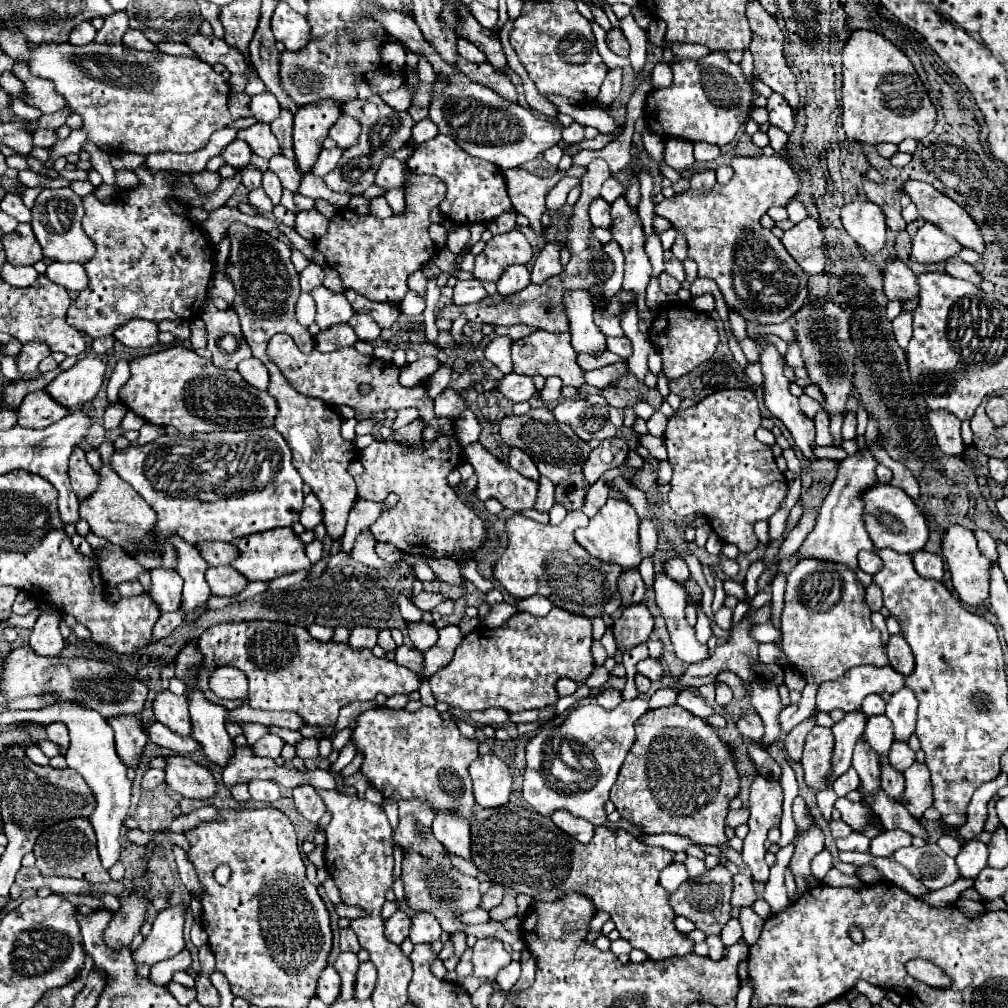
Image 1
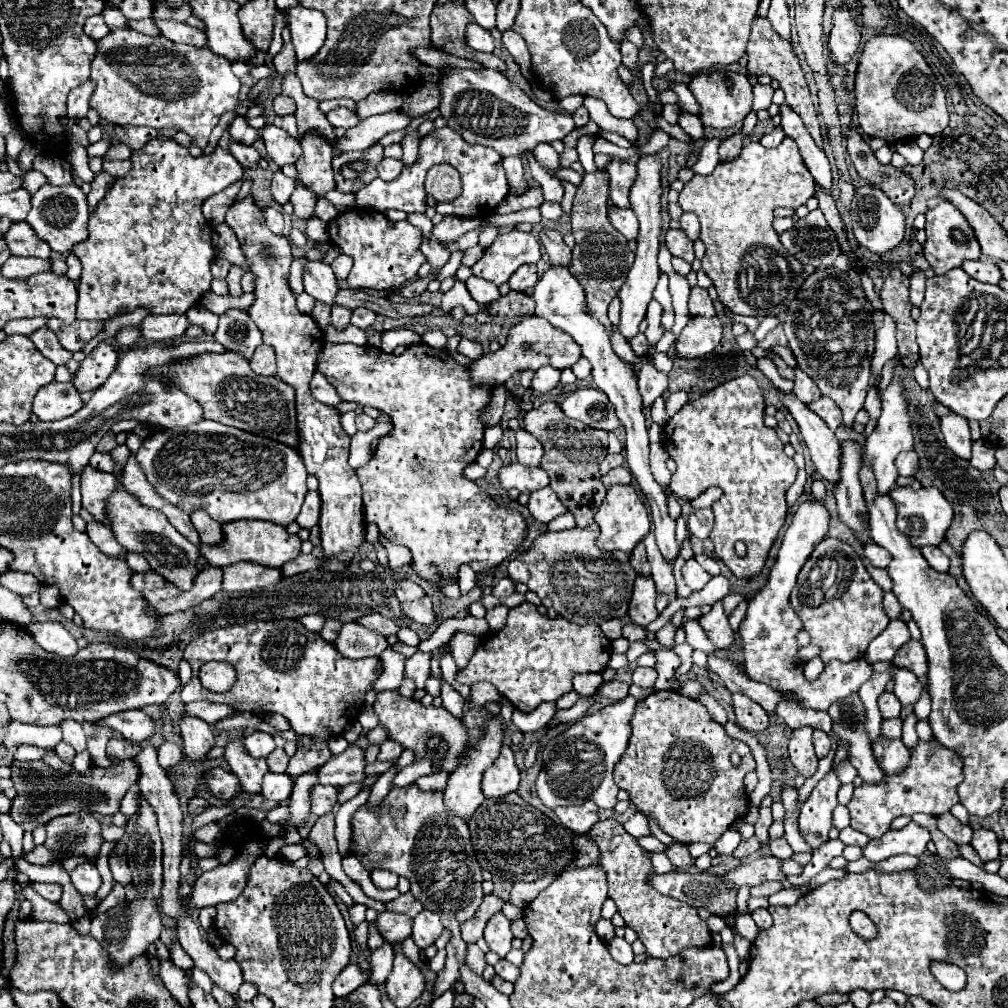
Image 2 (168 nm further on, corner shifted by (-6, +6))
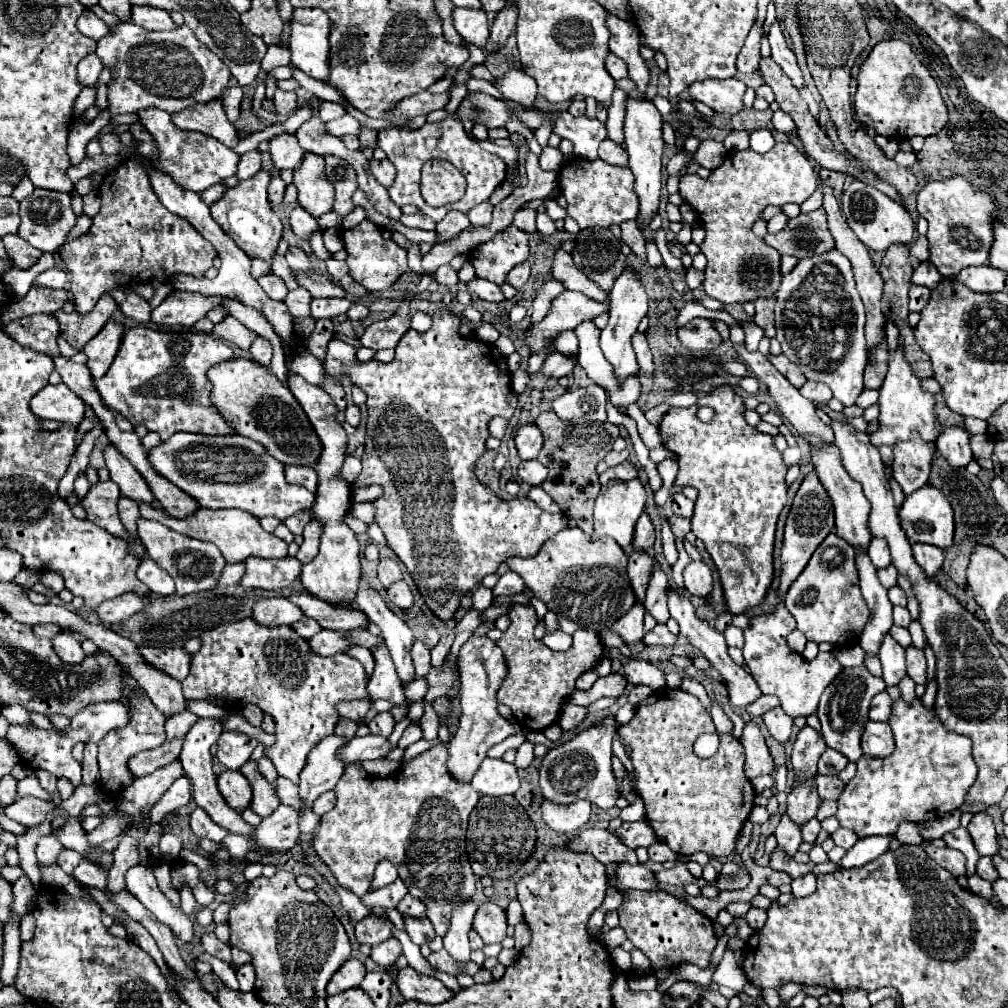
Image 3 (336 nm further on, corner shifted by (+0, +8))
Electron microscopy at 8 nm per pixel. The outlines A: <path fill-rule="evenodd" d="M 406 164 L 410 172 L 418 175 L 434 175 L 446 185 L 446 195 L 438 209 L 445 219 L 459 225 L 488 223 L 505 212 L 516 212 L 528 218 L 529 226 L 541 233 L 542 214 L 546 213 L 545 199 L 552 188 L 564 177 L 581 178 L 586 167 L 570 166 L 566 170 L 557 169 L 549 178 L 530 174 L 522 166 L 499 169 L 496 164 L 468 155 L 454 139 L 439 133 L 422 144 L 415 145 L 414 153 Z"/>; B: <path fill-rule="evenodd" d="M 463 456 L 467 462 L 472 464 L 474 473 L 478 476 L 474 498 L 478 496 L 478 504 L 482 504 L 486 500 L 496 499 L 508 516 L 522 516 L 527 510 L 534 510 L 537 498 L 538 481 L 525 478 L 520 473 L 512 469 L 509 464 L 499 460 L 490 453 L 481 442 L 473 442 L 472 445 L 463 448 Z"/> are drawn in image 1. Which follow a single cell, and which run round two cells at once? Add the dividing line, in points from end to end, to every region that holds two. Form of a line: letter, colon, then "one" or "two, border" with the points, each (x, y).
A: two, border (501, 169), (500, 173), (504, 178), (506, 191), (515, 211)
B: one

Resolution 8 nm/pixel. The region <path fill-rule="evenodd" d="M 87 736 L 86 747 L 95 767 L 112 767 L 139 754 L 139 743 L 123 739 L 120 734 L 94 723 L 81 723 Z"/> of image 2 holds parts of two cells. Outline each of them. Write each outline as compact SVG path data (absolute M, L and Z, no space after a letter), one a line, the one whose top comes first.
M83 722L81 725L87 736L87 751L90 752L89 754L95 767L109 768L117 765L116 760L109 759L107 747L109 746L109 740L111 738L119 739L120 734L105 727L95 726L94 723L90 722Z
M111 738L107 747L107 755L109 759L116 760L119 764L122 760L133 759L139 754L139 743L131 743L131 741L123 739Z

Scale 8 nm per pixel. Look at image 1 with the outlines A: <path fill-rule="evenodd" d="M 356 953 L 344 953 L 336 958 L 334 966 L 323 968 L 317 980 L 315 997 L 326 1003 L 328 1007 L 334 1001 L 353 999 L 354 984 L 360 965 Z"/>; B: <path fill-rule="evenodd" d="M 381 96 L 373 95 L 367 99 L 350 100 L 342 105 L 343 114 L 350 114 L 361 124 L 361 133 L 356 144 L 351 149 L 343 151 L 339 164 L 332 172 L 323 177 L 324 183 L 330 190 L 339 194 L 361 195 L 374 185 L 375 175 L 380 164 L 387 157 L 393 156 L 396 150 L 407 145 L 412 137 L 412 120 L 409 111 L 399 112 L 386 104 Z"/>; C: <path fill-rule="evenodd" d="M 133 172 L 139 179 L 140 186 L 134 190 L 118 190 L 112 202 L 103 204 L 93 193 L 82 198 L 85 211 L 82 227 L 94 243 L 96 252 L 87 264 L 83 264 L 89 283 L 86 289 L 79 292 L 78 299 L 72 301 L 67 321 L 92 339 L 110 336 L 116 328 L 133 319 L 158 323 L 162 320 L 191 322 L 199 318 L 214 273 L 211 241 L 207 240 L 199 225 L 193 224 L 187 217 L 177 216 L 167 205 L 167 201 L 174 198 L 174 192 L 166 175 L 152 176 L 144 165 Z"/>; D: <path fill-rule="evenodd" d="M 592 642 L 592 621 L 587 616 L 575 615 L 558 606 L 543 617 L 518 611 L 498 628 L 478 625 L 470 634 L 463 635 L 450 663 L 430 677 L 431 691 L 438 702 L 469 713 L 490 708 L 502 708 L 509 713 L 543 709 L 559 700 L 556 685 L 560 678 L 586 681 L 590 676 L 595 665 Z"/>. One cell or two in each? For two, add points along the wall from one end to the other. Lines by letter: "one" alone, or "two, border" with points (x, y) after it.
A: two, border (334, 966), (340, 980), (339, 992), (336, 996), (337, 1000)
B: one
C: one
D: one

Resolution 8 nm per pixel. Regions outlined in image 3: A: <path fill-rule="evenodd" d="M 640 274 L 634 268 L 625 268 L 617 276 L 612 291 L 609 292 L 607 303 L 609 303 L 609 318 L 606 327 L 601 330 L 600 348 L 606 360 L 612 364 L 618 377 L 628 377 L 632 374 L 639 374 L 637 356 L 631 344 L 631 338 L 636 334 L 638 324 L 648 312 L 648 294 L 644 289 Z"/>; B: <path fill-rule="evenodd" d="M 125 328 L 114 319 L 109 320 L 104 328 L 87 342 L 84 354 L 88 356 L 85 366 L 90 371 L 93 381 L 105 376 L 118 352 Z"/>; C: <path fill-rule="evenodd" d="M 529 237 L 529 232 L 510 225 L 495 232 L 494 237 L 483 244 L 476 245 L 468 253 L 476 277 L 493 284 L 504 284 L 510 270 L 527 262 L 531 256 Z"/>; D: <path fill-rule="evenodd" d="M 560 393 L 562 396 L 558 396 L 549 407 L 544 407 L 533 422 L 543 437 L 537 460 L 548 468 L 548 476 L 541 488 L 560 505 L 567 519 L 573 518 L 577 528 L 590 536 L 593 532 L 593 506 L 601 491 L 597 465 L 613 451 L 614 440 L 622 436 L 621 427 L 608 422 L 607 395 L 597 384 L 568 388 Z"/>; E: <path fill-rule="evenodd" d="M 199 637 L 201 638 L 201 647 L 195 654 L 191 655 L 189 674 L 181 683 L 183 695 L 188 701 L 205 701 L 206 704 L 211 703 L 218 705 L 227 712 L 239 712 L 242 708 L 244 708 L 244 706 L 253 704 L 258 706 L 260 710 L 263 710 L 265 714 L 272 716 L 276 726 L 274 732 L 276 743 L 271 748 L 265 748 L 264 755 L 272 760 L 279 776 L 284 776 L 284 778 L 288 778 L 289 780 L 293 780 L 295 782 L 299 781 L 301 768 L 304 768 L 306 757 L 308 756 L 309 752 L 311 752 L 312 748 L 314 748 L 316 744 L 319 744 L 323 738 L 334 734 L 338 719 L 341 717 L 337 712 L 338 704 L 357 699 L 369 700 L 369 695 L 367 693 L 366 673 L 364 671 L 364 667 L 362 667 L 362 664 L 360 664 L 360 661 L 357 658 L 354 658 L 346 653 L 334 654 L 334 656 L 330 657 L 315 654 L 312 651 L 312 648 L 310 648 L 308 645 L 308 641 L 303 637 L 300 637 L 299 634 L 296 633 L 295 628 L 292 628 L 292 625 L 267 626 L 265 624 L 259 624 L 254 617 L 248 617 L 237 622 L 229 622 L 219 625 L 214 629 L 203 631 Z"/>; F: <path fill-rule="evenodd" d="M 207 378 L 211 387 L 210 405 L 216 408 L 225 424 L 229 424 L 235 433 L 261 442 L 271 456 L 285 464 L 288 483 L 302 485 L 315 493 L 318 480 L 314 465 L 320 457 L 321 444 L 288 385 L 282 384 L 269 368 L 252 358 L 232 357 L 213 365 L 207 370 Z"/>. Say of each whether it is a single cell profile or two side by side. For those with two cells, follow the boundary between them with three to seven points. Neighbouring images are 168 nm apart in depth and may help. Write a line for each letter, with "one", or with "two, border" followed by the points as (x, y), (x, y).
A: one
B: one
C: one
D: two, border (548, 407), (559, 417), (566, 420), (607, 421)
E: one
F: two, border (285, 465), (310, 465), (313, 467)

